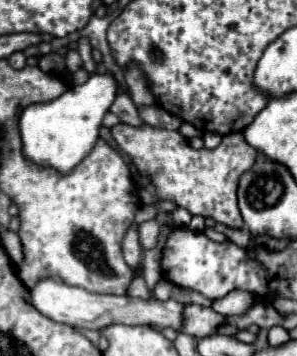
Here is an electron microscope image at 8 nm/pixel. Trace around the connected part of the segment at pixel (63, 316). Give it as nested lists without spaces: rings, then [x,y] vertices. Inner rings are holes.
[[[41,279],[33,289],[31,289],[31,301],[33,305],[47,315],[49,319],[65,325],[73,325],[77,329],[105,329],[109,325],[151,325],[157,329],[171,327],[175,331],[181,329],[183,325],[183,303],[175,299],[167,301],[157,301],[157,299],[139,299],[139,297],[129,297],[129,295],[99,295],[91,293],[81,287],[73,287],[63,283],[61,279]]]

